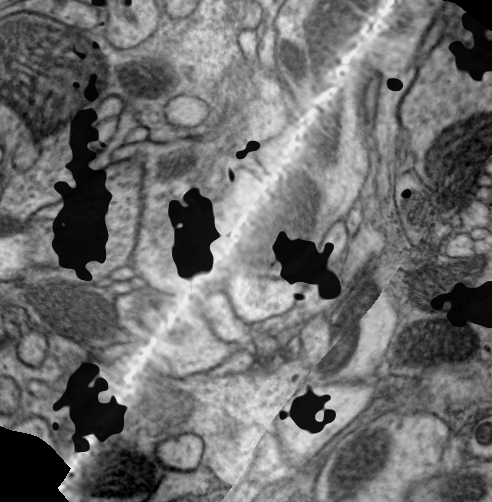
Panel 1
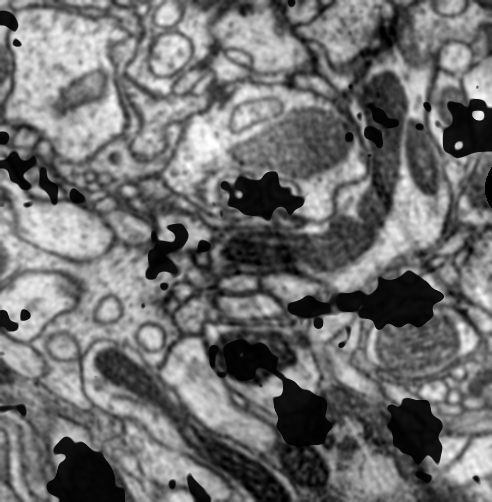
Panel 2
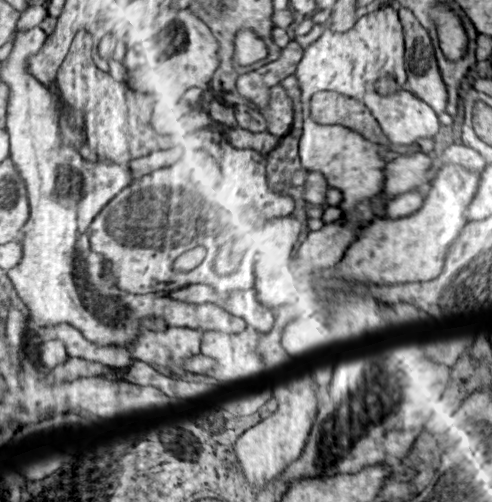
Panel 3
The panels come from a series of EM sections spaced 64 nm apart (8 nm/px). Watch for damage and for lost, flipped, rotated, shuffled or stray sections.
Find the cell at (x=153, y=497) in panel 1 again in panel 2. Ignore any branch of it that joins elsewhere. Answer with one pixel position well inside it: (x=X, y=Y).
(x=21, y=359)

